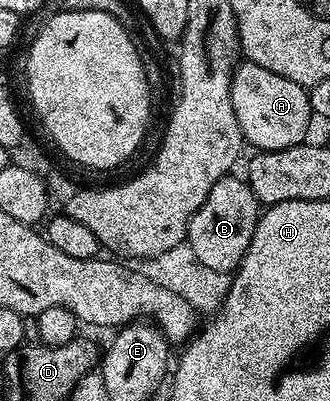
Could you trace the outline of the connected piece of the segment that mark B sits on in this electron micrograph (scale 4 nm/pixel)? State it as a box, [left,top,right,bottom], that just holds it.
[187,176,262,275]

